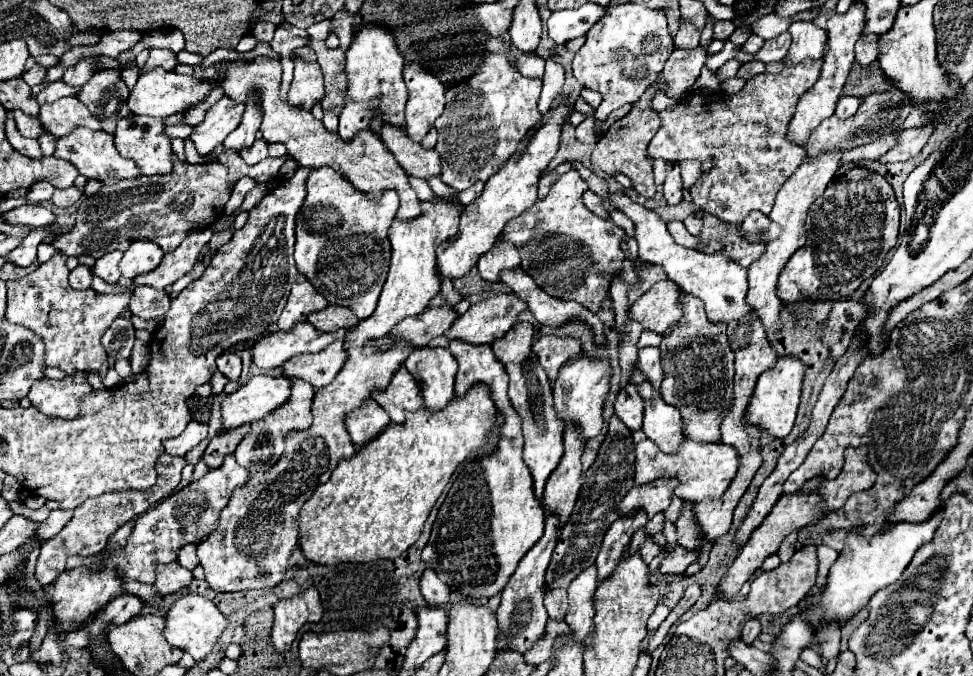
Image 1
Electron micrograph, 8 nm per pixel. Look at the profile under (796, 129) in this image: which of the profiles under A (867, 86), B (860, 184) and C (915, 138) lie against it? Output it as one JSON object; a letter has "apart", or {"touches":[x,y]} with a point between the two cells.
{"A":{"touches":[847,78]},"B":"apart","C":"apart"}

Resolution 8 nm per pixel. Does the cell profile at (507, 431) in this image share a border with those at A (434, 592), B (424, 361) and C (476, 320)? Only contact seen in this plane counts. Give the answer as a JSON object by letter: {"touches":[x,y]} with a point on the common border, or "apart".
{"A":{"touches":[439,578]},"B":{"touches":[456,371]},"C":{"touches":[470,343]}}

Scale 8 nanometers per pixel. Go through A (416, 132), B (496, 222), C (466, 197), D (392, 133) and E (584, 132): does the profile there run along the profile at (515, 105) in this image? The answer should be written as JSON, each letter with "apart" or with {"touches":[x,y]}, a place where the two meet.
{"A":{"touches":[444,107]},"B":{"touches":[505,161]},"C":{"touches":[472,185]},"D":{"touches":[440,161]},"E":"apart"}

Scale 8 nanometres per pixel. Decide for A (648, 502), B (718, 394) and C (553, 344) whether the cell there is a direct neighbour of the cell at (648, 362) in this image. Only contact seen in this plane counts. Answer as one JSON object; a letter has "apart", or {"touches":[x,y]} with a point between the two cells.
{"A":"apart","B":{"touches":[661,367]},"C":"apart"}

